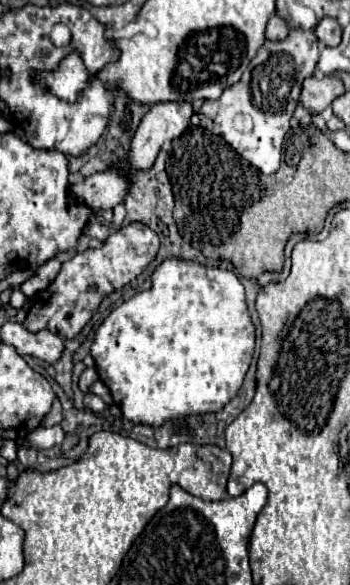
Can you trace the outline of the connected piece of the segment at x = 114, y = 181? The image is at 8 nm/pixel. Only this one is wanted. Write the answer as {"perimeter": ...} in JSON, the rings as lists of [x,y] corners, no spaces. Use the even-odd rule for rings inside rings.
{"perimeter":[[[113,169],[99,175],[89,175],[79,183],[71,183],[69,191],[75,195],[75,203],[87,203],[91,211],[113,209],[125,197],[127,179],[121,179]]]}

